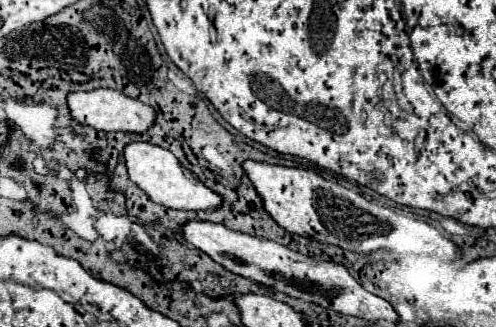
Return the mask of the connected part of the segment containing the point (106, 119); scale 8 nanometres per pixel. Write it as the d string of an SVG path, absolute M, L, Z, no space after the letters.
M96 89L96 91L76 91L68 95L68 105L72 117L82 123L90 125L100 131L126 131L126 133L146 133L156 123L156 109L132 99L116 89Z

